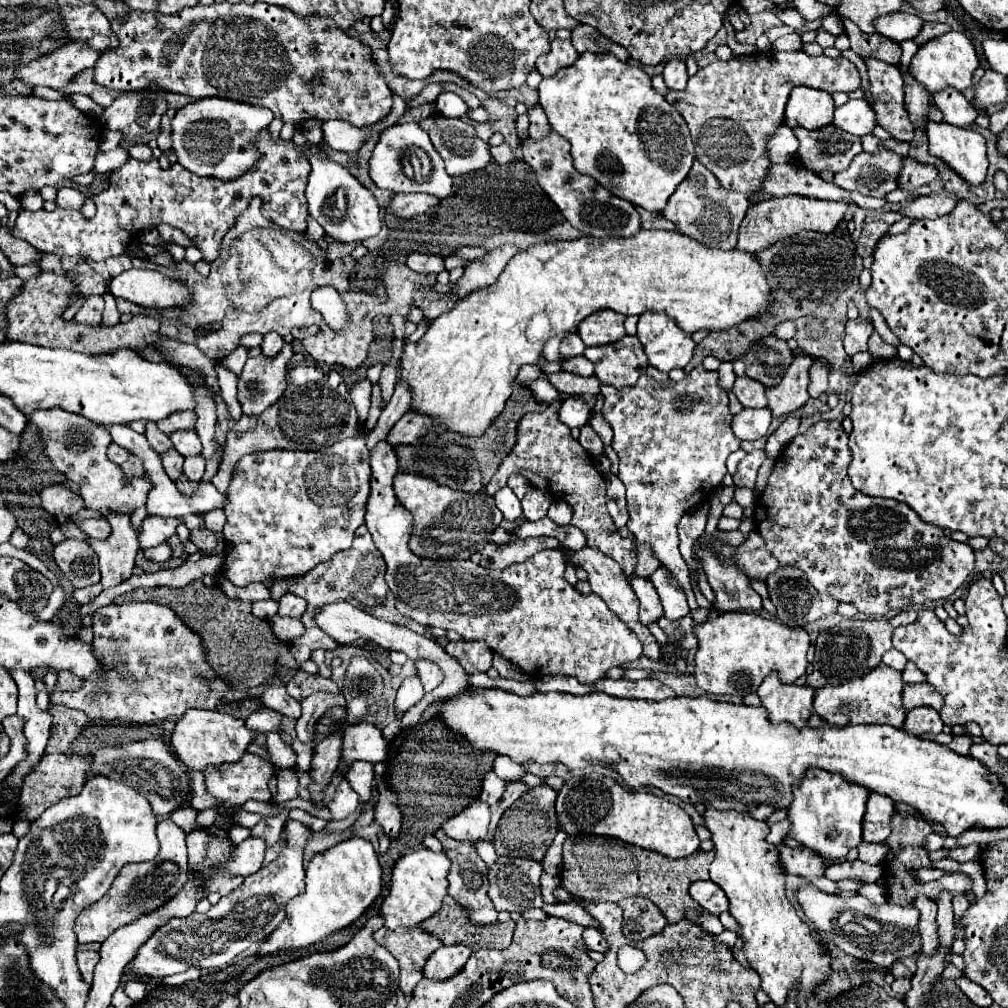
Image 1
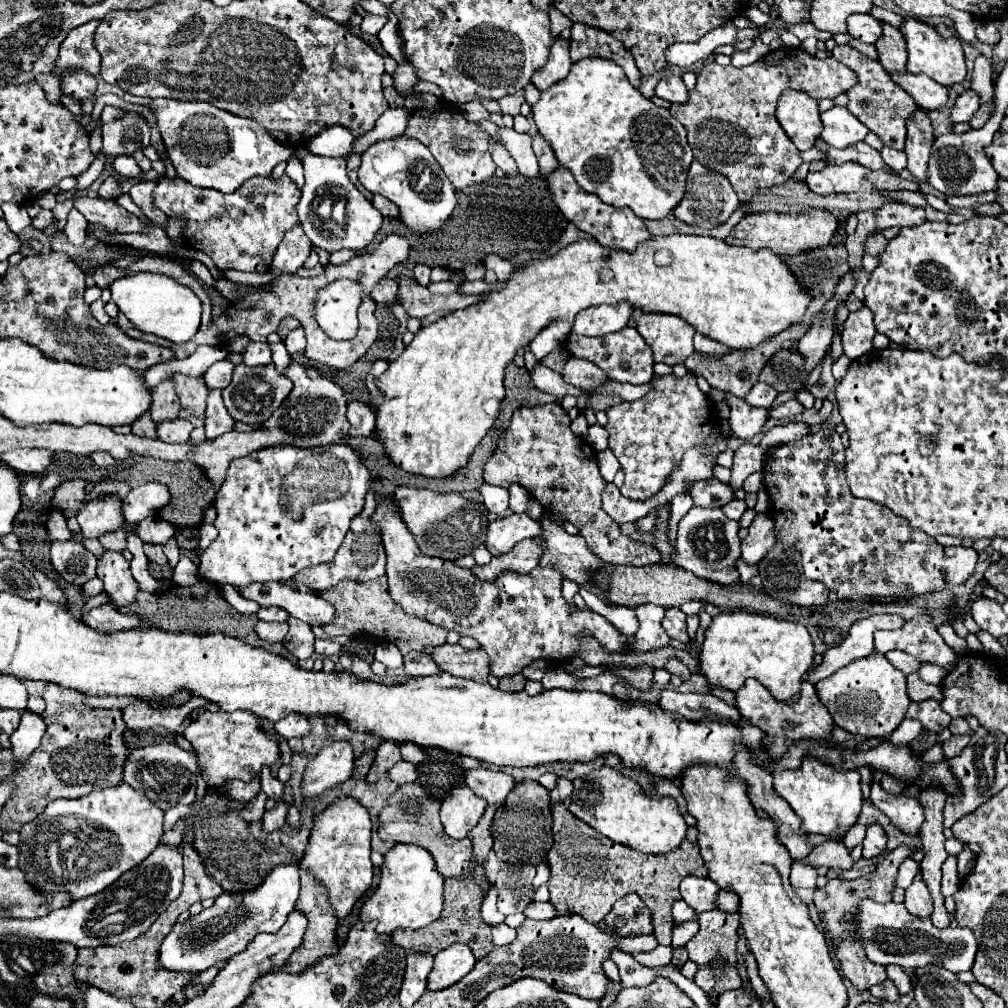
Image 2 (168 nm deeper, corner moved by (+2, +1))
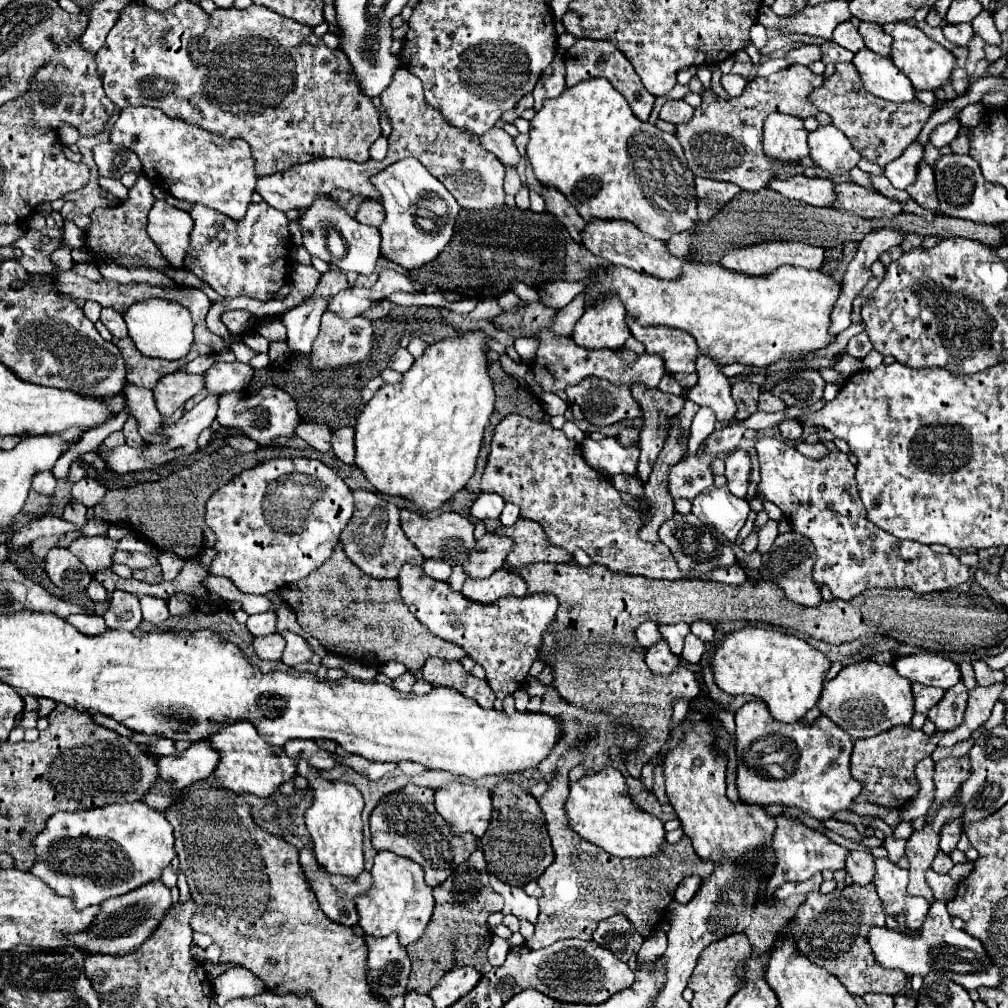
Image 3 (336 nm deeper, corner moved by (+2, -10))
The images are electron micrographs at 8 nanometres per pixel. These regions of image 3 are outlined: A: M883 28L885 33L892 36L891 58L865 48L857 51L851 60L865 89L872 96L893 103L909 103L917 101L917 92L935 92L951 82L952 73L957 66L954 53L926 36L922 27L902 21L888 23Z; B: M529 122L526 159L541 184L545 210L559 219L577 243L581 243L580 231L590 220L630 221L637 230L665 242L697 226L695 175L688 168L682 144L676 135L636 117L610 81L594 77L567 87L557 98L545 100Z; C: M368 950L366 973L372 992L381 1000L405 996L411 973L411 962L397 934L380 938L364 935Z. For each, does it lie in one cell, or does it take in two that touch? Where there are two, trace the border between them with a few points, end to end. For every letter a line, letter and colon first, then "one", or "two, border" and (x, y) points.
A: two, border (891, 57), (892, 63), (911, 82), (916, 92)
B: two, border (541, 185), (544, 184), (548, 187), (556, 188), (585, 221)
C: one

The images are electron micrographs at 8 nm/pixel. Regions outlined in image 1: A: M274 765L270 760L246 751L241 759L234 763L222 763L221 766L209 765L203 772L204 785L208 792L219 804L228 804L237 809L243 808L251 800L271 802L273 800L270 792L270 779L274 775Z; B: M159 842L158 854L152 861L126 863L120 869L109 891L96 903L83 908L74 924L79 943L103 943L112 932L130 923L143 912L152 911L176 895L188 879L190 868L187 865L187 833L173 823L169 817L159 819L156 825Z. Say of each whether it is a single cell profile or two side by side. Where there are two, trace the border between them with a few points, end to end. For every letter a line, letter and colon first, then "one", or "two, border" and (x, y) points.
A: one
B: one

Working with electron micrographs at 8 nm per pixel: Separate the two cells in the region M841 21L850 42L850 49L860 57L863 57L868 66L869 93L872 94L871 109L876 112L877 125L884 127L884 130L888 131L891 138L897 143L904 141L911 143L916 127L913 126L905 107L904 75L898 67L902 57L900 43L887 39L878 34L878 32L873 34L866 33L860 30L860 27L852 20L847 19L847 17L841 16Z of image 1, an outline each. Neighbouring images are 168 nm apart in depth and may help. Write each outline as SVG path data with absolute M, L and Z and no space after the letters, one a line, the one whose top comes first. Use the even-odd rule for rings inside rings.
M841 16L841 21L850 42L850 49L854 53L863 57L864 60L874 58L889 65L900 65L900 58L902 57L900 43L887 39L878 32L866 33L847 17Z
M866 58L865 62L872 94L871 109L876 112L877 125L884 127L897 143L911 143L916 127L905 107L904 75L898 66L878 59Z

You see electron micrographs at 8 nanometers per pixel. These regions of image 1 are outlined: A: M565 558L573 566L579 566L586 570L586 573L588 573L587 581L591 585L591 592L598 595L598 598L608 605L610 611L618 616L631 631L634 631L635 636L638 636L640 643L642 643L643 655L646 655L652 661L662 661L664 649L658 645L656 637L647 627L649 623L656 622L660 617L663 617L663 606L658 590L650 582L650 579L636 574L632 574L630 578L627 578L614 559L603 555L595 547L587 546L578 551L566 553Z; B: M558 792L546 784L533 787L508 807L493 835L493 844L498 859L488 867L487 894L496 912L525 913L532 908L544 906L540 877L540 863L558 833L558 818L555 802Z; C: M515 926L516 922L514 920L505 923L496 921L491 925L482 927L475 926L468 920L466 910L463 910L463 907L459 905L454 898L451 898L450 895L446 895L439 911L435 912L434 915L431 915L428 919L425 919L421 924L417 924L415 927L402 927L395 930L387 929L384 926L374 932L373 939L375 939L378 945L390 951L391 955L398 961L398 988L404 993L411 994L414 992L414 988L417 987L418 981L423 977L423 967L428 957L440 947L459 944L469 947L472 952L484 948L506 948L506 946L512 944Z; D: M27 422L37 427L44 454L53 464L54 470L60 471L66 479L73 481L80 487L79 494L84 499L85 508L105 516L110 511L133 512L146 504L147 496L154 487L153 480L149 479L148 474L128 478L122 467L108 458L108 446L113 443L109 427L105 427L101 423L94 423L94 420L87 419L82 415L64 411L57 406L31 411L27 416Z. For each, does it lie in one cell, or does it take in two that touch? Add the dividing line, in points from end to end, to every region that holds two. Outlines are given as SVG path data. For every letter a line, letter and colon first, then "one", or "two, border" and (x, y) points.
A: two, border (629, 578), (628, 582), (639, 602), (638, 618), (646, 625)
B: two, border (498, 856), (503, 854), (522, 856), (533, 858), (539, 862)
C: two, border (421, 924), (425, 930), (436, 935), (444, 944)
D: one

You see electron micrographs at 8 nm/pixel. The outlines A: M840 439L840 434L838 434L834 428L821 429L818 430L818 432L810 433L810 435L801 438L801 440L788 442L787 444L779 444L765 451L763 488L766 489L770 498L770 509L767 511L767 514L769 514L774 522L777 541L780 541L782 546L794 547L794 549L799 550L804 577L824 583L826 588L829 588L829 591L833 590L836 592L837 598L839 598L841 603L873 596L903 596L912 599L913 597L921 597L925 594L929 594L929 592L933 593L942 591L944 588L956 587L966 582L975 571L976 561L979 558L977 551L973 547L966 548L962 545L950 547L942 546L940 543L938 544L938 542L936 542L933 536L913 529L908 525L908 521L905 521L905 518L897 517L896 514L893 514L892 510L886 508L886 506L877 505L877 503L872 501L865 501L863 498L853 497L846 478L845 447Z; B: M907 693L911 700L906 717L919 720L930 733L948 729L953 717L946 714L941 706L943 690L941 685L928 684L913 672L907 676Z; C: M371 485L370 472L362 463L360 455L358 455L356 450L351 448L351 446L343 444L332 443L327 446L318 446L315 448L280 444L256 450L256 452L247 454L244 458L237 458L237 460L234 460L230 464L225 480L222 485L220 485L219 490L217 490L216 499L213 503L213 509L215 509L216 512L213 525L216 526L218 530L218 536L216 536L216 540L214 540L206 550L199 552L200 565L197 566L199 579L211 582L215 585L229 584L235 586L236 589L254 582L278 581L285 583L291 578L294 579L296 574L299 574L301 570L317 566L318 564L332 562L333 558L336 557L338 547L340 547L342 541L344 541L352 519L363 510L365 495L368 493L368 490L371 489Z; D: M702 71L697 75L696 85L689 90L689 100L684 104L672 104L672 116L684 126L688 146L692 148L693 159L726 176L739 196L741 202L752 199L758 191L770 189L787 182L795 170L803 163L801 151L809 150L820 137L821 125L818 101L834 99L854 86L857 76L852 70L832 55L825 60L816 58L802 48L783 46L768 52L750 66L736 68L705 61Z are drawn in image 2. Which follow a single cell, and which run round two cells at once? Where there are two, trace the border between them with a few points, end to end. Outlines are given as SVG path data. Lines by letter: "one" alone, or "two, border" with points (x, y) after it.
A: one
B: two, border (940, 701), (929, 698), (911, 702)
C: one
D: two, border (817, 101), (807, 93), (791, 88), (777, 99), (775, 119), (785, 135), (801, 150)

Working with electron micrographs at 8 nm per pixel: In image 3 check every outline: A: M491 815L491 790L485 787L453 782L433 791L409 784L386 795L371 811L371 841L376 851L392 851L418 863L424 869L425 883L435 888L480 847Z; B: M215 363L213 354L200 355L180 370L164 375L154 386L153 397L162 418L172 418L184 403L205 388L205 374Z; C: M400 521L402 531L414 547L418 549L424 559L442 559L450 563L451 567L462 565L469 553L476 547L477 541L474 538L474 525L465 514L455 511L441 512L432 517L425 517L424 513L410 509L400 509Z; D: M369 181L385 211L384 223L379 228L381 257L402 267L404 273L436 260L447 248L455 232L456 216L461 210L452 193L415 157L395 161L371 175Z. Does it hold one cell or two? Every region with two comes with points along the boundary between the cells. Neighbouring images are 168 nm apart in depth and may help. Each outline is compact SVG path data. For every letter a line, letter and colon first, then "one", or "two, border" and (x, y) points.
A: two, border (434, 791), (435, 810), (443, 818), (450, 831), (455, 836), (471, 833), (479, 841)
B: two, border (179, 370), (188, 373), (205, 373)
C: one
D: one

